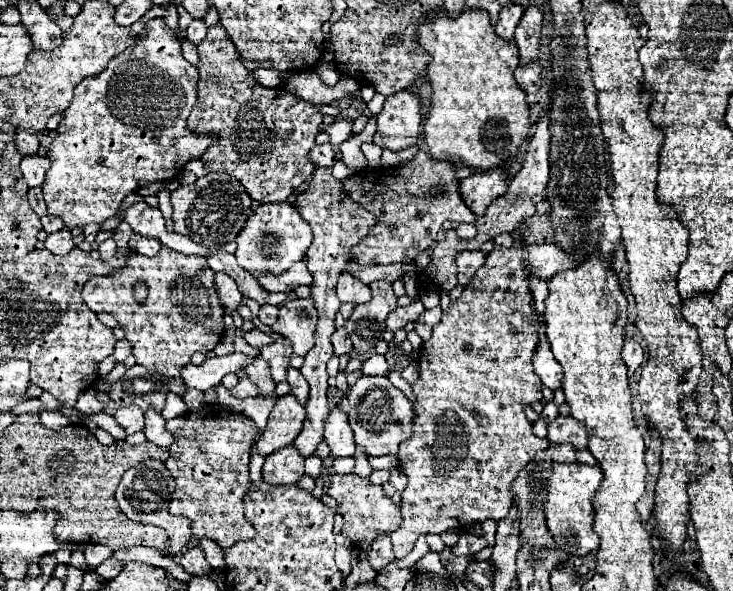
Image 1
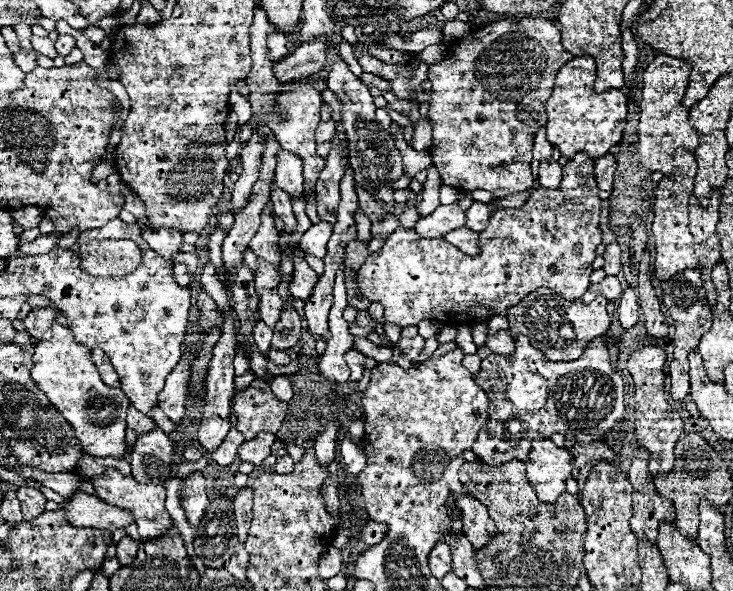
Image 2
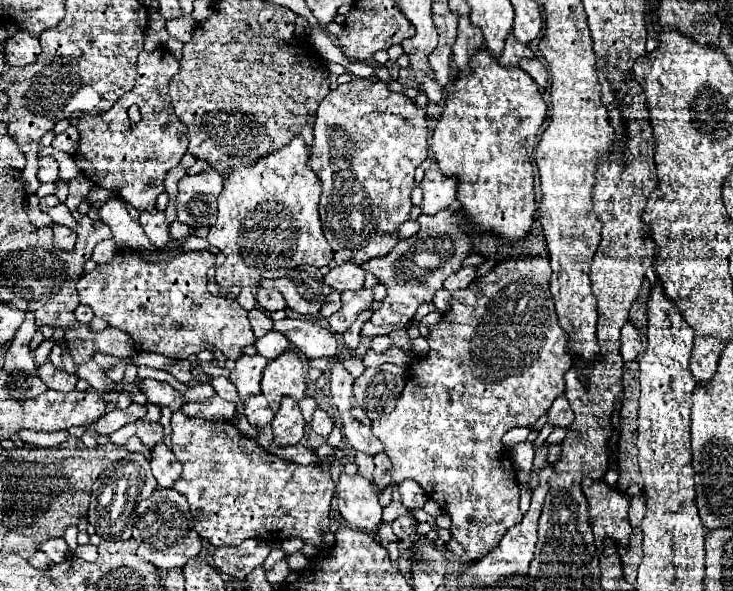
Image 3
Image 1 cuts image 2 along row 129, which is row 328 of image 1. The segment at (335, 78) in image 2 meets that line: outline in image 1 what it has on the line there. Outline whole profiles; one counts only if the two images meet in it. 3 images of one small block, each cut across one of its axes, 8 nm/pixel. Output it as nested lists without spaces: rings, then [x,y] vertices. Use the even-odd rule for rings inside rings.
[[[374,282],[370,290],[372,300],[356,306],[344,324],[356,352],[368,352],[376,346],[386,328],[386,316],[396,308],[396,294],[390,282]]]

